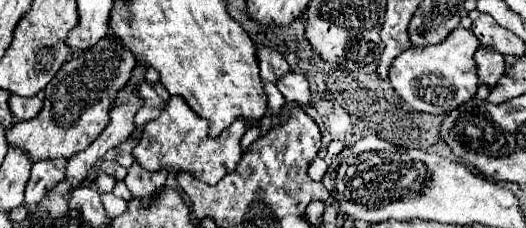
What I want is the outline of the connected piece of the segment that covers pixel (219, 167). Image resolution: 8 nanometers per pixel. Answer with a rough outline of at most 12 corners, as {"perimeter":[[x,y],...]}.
{"perimeter":[[171,97],[133,149],[147,171],[217,183],[237,169],[245,119],[219,137]]}

